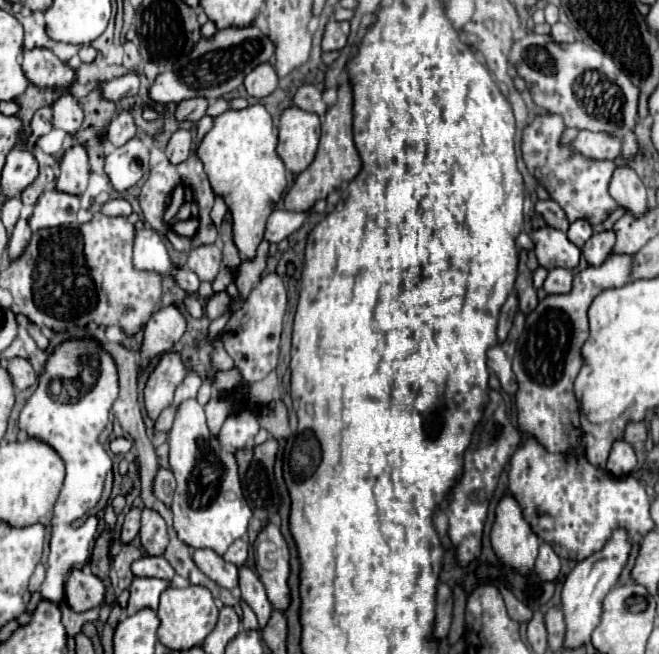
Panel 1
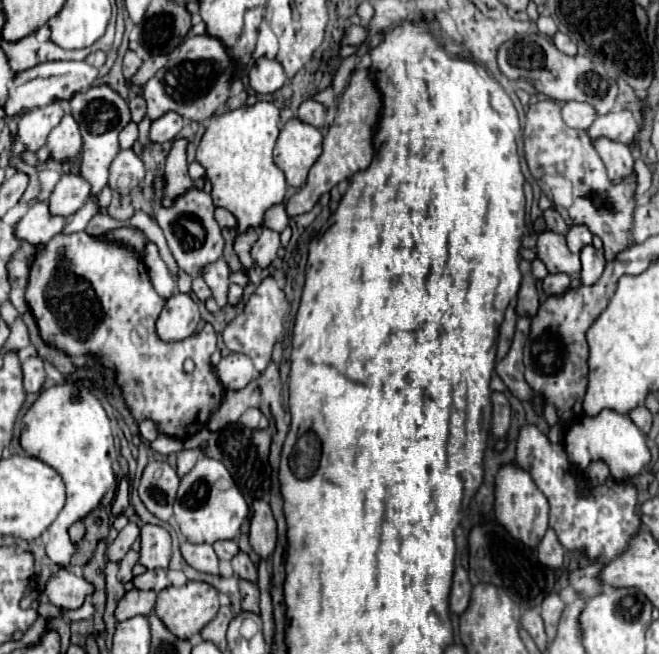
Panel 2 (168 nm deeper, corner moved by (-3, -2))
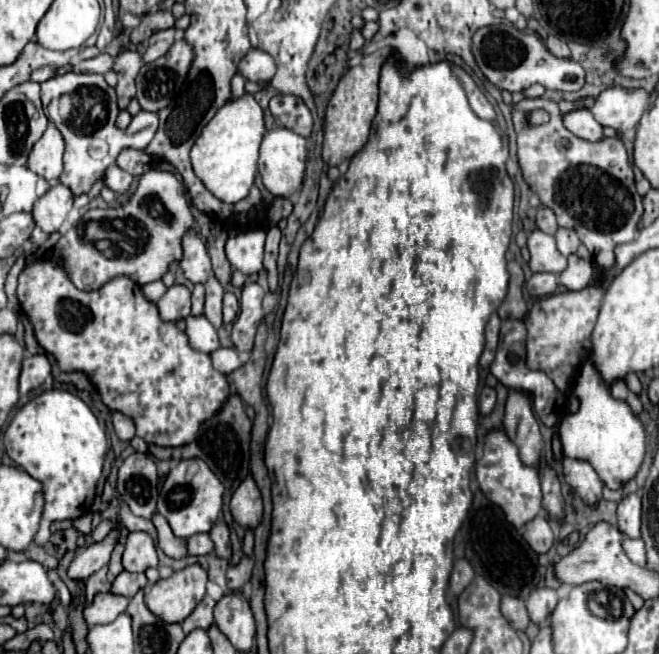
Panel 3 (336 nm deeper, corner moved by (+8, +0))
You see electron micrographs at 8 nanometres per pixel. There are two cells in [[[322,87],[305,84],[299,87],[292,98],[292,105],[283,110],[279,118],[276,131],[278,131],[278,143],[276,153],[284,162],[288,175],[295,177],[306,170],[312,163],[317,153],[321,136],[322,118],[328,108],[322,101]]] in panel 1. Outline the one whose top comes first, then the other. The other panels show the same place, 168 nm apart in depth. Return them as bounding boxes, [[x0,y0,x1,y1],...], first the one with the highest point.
[[292,84,328,118],[276,105,322,177]]

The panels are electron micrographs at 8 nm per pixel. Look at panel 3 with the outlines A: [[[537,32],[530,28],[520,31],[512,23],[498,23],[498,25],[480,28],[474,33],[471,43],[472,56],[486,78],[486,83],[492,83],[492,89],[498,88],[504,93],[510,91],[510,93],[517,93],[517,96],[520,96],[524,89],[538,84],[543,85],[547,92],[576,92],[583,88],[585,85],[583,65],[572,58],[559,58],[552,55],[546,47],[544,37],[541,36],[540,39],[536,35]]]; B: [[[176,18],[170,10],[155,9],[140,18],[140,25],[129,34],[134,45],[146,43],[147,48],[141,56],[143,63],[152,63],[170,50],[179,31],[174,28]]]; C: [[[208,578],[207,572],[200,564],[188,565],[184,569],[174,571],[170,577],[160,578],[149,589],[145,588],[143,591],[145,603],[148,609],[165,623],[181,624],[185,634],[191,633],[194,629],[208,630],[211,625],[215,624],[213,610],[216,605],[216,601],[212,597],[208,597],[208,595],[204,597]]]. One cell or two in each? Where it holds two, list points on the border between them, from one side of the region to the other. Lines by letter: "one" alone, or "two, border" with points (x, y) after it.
A: one
B: two, border (173, 28), (164, 28), (154, 32), (146, 42)
C: two, border (203, 596), (192, 610), (181, 623)

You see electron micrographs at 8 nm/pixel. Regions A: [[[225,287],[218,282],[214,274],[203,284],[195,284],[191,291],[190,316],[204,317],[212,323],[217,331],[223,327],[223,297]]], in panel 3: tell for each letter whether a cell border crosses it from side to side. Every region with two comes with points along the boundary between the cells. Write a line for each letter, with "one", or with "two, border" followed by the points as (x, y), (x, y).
A: two, border (203, 284), (204, 299), (203, 313)

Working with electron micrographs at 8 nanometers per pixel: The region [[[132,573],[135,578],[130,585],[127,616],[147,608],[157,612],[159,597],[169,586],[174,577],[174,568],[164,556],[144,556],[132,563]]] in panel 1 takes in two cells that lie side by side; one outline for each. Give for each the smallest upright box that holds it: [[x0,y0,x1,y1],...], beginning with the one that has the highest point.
[[132,556,174,582],[125,577,171,616]]

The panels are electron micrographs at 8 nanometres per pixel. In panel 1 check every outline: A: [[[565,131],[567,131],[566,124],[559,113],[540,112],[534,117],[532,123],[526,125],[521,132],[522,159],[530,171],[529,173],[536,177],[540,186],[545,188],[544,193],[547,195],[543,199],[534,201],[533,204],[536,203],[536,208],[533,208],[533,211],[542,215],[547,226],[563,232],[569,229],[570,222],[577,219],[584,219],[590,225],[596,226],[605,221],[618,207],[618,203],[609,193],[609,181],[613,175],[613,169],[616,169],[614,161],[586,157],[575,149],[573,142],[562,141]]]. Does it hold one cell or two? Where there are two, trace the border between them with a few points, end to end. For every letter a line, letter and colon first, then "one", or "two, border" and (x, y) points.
A: two, border (546, 196), (550, 197), (559, 206), (569, 222)

